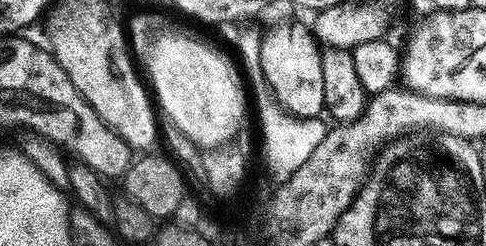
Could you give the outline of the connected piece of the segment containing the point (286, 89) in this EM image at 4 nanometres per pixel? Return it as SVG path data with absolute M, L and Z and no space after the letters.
M307 23L276 24L263 33L261 64L267 91L292 116L316 118L324 112L321 51L321 45Z

